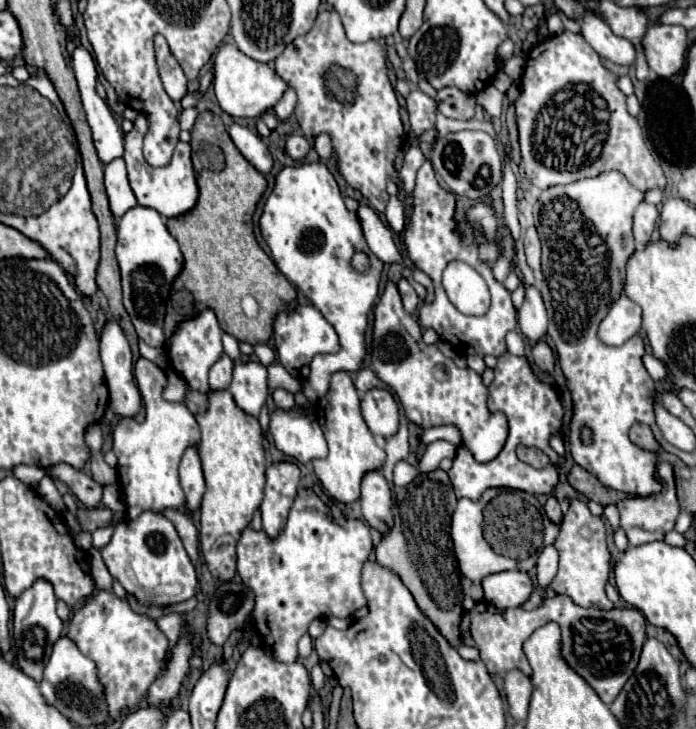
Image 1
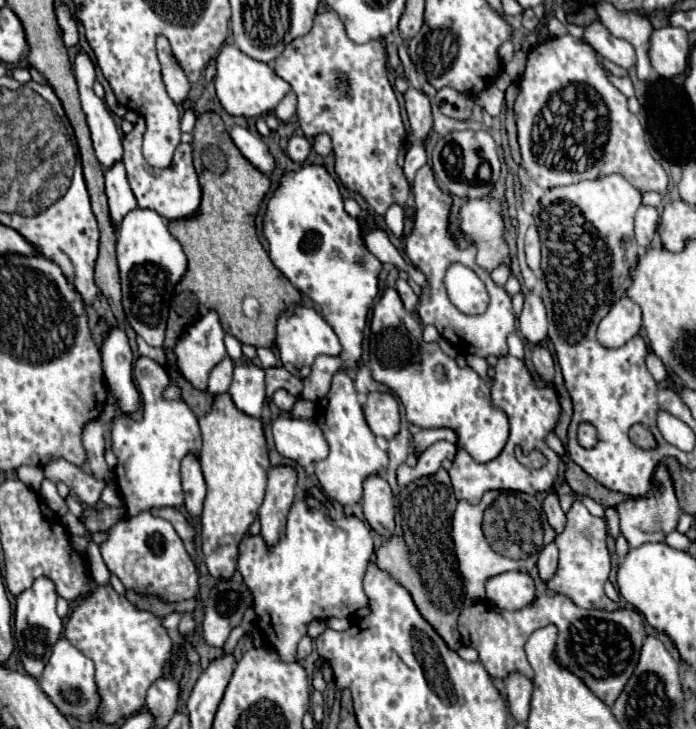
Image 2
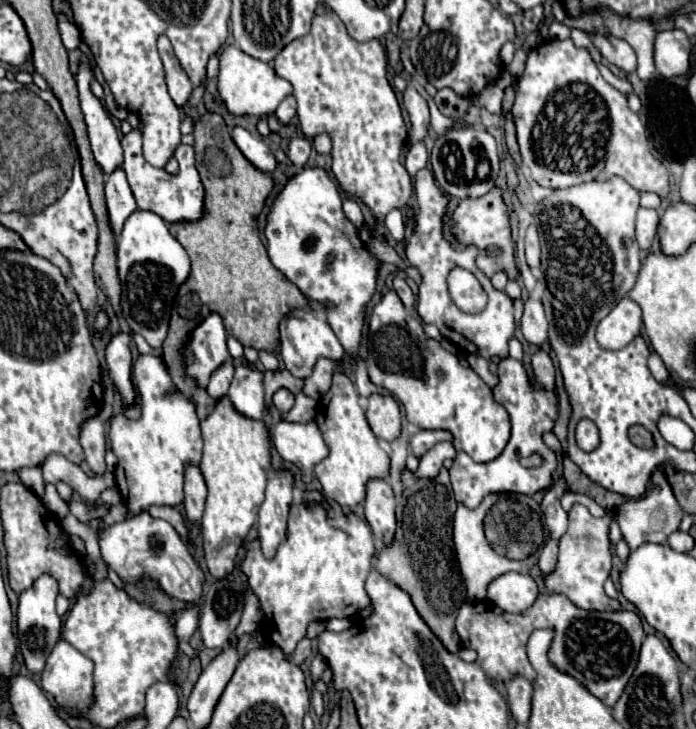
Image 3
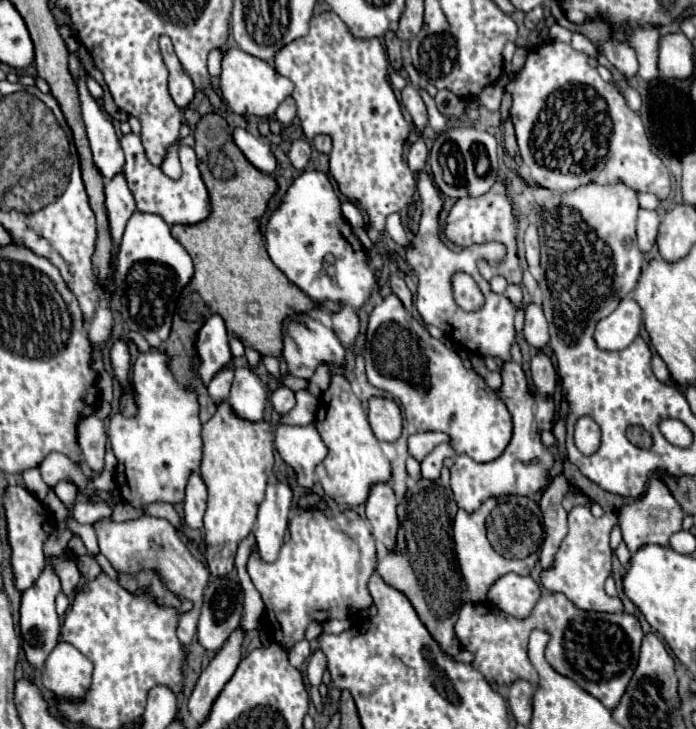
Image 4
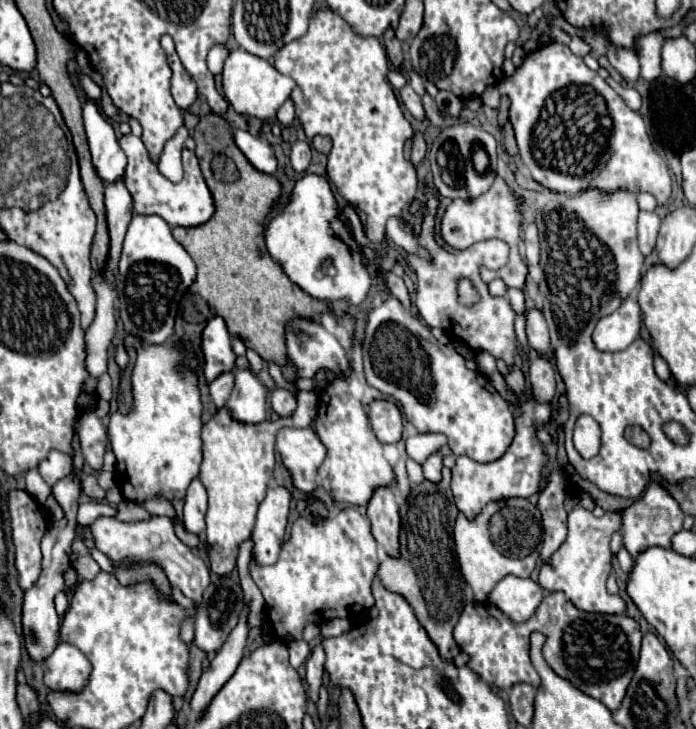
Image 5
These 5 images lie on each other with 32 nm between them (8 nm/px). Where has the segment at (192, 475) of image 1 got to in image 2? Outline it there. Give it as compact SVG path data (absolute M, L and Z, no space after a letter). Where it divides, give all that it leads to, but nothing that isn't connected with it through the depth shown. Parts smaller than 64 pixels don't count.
M188 454L182 460L182 488L186 494L186 510L192 516L200 516L202 500L206 496L206 484L204 484L200 462L194 454Z

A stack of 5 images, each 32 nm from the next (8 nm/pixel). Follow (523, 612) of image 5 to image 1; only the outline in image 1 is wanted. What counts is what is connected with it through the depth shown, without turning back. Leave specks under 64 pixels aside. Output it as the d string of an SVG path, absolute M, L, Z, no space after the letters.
M506 570L482 578L482 590L486 602L496 608L518 608L530 596L532 580L526 572Z

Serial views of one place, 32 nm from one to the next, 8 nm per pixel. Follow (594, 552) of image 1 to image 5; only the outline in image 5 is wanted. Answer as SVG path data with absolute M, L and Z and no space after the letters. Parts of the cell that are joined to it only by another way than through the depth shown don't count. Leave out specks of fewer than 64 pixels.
M576 506L568 514L568 536L562 546L552 556L550 564L540 570L540 586L550 592L564 592L568 600L584 612L604 612L604 614L624 614L626 604L620 596L606 592L606 578L612 570L612 552L610 536L620 528L620 514L606 512L602 518L596 518L590 510Z

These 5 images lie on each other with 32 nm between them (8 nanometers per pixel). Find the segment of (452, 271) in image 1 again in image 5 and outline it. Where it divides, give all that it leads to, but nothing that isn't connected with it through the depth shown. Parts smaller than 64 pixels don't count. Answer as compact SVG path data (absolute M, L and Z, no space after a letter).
M460 278L456 288L458 288L458 300L460 300L460 304L464 304L464 306L474 306L474 304L480 300L478 290L474 288L474 284L472 284L468 278Z

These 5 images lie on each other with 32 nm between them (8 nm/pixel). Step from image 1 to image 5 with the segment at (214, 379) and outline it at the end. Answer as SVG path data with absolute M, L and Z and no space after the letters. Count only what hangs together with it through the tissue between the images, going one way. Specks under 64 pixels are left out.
M222 372L214 382L210 382L210 396L218 408L226 404L232 384L234 384L234 372Z

